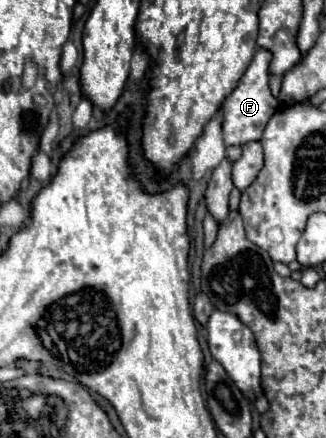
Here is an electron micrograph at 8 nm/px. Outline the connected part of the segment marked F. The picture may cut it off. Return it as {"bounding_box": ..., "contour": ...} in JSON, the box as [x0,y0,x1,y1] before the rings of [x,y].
{"bounding_box":[223,48,279,146],"contour":[[[259,48],[253,56],[253,62],[249,64],[247,72],[239,80],[237,88],[231,92],[231,96],[223,102],[223,140],[225,146],[243,146],[251,140],[259,140],[265,124],[275,114],[279,100],[271,96],[269,90],[269,60],[271,52]]]}

